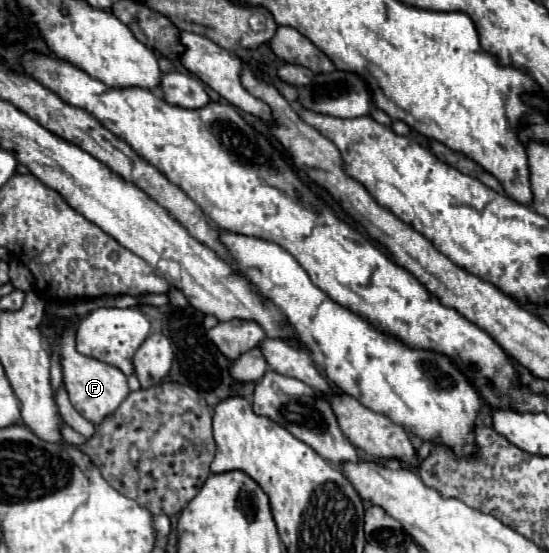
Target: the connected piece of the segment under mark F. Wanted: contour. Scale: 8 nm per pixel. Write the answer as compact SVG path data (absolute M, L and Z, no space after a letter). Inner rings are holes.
M47 328L45 336L51 342L51 350L55 350L63 356L63 382L65 382L65 388L69 392L71 404L77 408L77 412L83 418L87 418L91 424L99 426L109 414L113 414L119 408L119 404L131 392L129 384L127 384L127 376L111 364L105 364L105 362L99 362L95 358L79 354L75 350L75 330L73 328L67 328L61 336L57 336L53 328Z

